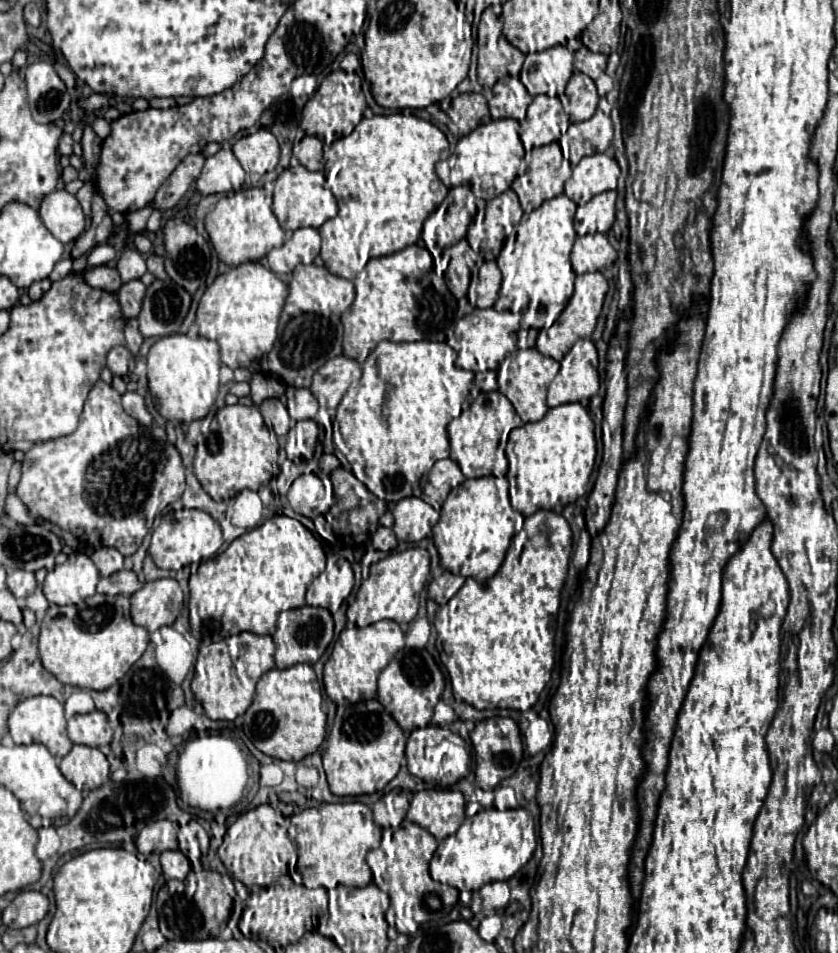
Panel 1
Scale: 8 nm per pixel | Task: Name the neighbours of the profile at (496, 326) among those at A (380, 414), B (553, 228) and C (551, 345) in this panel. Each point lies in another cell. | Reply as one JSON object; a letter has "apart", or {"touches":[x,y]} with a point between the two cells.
{"A":{"touches":[456,359]},"B":{"touches":[510,311]},"C":"apart"}

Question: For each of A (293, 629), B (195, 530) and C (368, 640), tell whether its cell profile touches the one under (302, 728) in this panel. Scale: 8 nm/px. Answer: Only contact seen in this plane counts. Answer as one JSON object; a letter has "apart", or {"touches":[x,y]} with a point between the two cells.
{"A":{"touches":[293,665]},"B":"apart","C":{"touches":[323,690]}}

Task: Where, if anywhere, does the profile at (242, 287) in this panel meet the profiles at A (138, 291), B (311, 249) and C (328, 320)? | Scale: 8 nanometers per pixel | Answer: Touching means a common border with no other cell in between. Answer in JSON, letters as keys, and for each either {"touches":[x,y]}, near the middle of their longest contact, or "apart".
{"A":"apart","B":{"touches":[271,269]},"C":{"touches":[279,318]}}

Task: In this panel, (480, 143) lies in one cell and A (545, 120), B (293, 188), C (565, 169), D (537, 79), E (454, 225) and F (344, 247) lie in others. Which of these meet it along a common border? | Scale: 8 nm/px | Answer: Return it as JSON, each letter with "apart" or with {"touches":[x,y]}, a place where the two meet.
{"A":{"touches":[520,137]},"B":"apart","C":{"touches":[518,167]},"D":"apart","E":{"touches":[463,185]},"F":{"touches":[436,172]}}

